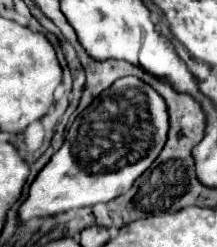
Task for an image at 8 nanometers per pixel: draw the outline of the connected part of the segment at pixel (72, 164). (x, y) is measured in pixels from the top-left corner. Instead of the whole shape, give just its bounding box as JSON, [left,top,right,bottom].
[18,76,170,222]

